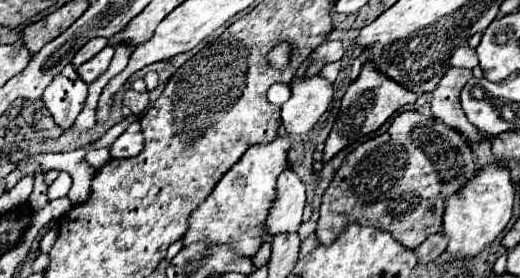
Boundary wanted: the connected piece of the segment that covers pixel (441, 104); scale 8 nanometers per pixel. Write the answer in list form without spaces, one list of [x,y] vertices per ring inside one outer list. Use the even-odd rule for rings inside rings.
[[[450,67],[446,71],[446,75],[440,79],[436,91],[432,93],[432,101],[430,101],[430,109],[434,119],[442,121],[444,125],[456,129],[458,133],[466,135],[470,141],[492,141],[494,137],[484,137],[484,133],[480,133],[464,115],[462,107],[460,107],[460,89],[464,87],[464,83],[468,83],[468,79],[472,77],[470,69],[460,69],[460,67]]]

